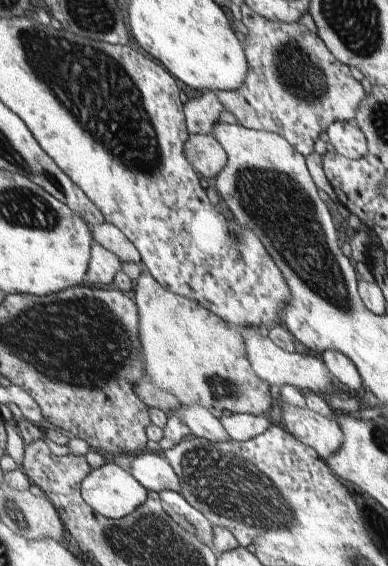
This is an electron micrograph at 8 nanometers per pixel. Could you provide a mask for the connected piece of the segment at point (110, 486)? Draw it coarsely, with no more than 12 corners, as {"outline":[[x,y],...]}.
{"outline":[[115,463],[80,488],[110,519],[129,515],[149,490]]}

